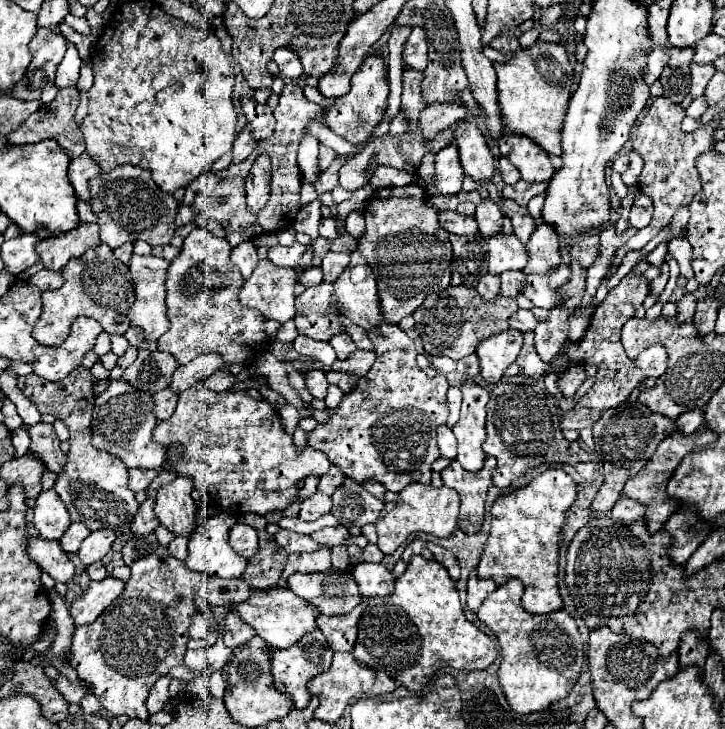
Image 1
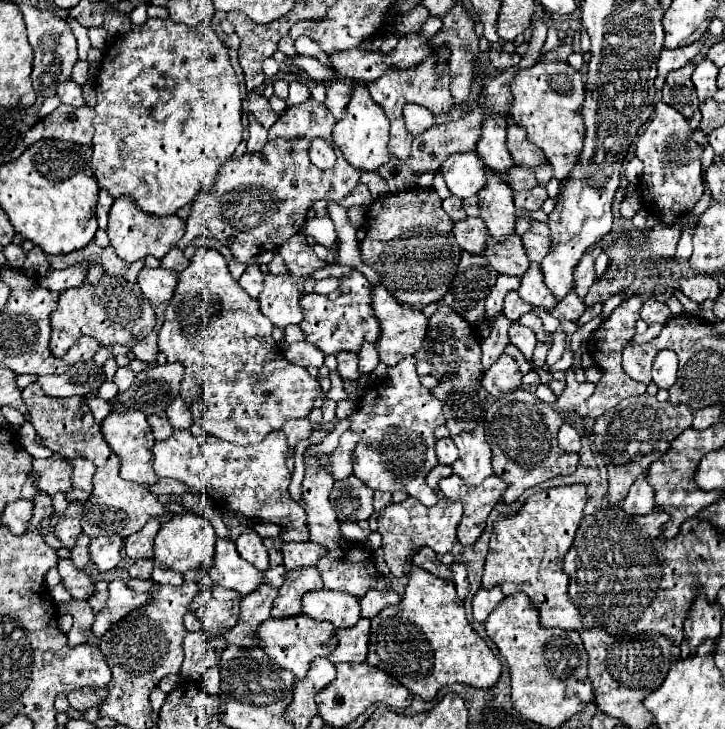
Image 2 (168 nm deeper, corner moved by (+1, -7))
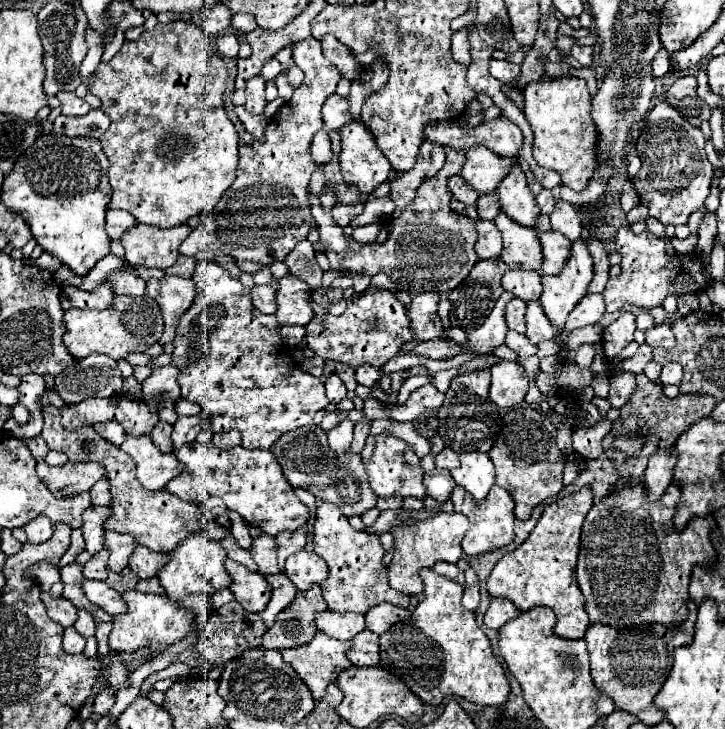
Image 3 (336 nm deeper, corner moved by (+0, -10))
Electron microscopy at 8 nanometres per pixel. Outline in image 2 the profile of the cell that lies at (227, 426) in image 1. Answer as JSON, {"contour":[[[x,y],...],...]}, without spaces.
{"contour":[[[174,429],[168,439],[156,441],[152,453],[158,477],[174,477],[190,491],[212,497],[226,511],[246,515],[248,519],[272,521],[282,527],[306,527],[304,509],[288,493],[292,473],[286,467],[288,447],[284,431],[270,433],[262,443],[237,446],[210,435],[196,437],[190,429]]]}

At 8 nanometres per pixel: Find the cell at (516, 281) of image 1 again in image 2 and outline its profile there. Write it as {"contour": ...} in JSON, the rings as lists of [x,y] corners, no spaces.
{"contour":[[[510,291],[504,299],[504,315],[510,321],[516,321],[520,315],[530,313],[532,305],[526,305],[526,301],[522,301],[522,297],[518,297],[518,291]]]}

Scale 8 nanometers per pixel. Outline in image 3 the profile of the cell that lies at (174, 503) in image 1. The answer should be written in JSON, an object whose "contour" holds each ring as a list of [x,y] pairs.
{"contour":[[[197,532],[183,540],[179,548],[171,552],[169,562],[159,570],[159,582],[163,584],[167,596],[171,600],[181,600],[189,594],[201,594],[205,598],[213,598],[215,592],[231,586],[231,576],[225,570],[225,550],[215,542],[209,540],[203,532]]]}

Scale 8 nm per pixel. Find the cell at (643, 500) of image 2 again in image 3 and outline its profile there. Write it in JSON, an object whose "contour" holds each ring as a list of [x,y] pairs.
{"contour":[[[663,450],[663,452],[655,452],[655,456],[651,456],[649,466],[645,470],[645,486],[647,486],[647,500],[659,500],[659,496],[663,496],[665,488],[673,482],[671,480],[671,468],[675,468],[675,456],[671,456],[671,450]]]}

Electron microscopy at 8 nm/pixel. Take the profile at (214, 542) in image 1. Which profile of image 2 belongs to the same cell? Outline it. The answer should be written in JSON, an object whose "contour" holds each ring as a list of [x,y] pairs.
{"contour":[[[230,539],[216,541],[210,577],[218,585],[222,585],[226,589],[234,589],[242,595],[252,593],[262,583],[262,573],[256,571],[254,565],[250,565],[248,561],[244,561],[238,555],[238,551]]]}

